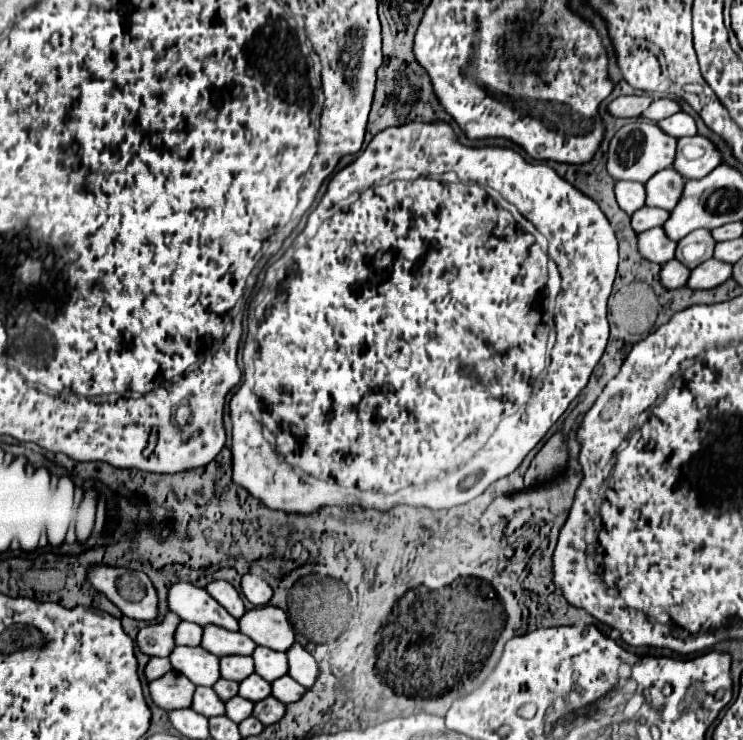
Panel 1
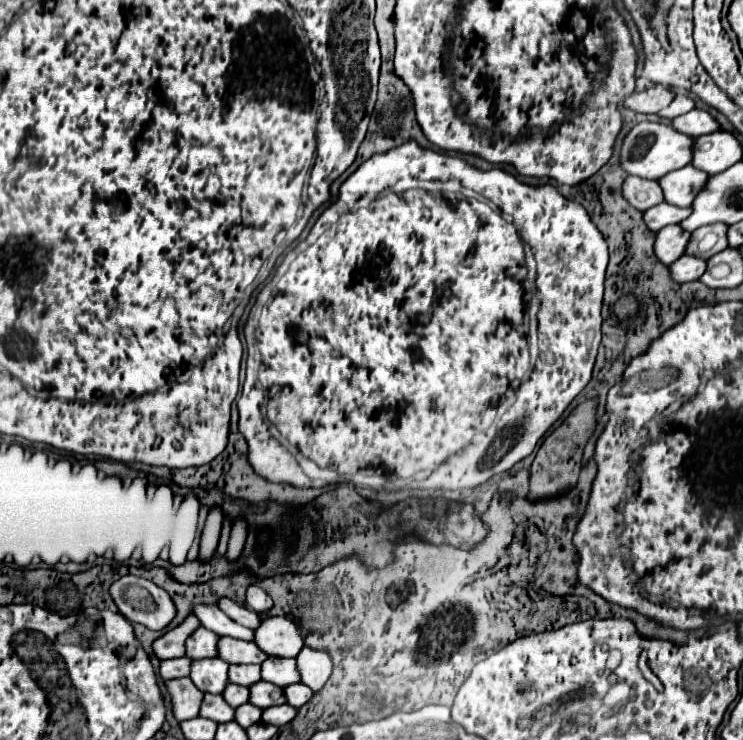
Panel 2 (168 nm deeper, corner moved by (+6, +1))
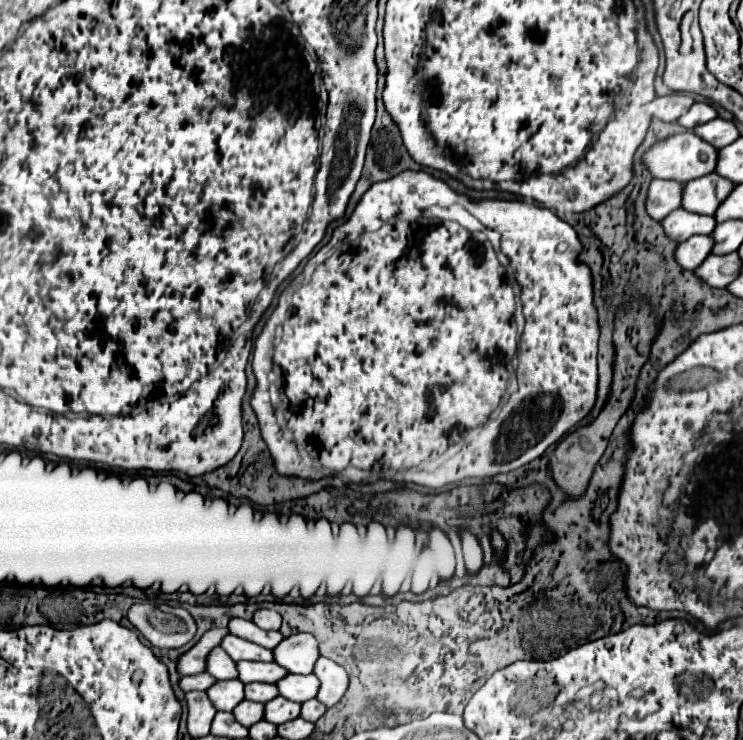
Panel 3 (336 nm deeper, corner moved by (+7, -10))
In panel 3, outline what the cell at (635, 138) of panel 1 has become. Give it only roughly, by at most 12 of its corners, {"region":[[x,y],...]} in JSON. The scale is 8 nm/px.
{"region":[[695,132],[675,134],[643,160],[653,178],[711,174],[719,150]]}

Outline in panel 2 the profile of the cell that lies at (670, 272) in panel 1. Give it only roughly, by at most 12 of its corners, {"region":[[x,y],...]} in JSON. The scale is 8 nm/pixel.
{"region":[[682,255],[670,265],[676,283],[696,281],[706,269],[704,259]]}

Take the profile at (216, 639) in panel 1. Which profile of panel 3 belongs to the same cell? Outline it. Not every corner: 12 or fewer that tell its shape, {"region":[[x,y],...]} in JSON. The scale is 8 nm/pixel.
{"region":[[237,662],[241,682],[277,684],[289,672],[275,662]]}

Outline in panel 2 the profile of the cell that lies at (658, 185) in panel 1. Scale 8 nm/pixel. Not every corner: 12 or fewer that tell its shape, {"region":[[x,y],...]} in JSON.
{"region":[[692,165],[660,177],[664,201],[690,207],[708,173]]}

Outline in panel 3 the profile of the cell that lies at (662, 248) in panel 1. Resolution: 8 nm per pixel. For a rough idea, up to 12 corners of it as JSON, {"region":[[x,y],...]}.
{"region":[[691,236],[675,258],[695,270],[711,254],[711,236]]}

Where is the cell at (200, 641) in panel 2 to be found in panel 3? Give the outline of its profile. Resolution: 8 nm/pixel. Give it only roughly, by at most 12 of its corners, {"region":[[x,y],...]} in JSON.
{"region":[[215,648],[207,656],[207,672],[217,680],[239,678],[235,660]]}

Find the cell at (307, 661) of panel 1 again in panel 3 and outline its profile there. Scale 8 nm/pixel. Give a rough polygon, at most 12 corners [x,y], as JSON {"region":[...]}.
{"region":[[319,658],[315,676],[321,680],[317,700],[335,706],[349,686],[343,666]]}

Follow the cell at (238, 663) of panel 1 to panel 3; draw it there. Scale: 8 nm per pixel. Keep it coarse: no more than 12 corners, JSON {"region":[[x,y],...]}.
{"region":[[245,684],[245,698],[267,702],[279,696],[275,684]]}

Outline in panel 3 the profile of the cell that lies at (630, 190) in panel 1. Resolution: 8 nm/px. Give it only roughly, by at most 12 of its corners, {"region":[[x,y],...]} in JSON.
{"region":[[653,180],[645,202],[649,216],[681,208],[683,182]]}

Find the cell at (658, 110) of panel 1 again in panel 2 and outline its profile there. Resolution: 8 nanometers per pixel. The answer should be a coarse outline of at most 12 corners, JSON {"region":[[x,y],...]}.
{"region":[[678,93],[658,115],[664,119],[684,115],[694,109],[688,95]]}

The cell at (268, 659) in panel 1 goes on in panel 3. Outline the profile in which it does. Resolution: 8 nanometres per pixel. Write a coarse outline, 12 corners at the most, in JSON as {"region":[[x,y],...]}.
{"region":[[289,674],[277,682],[281,696],[307,702],[319,692],[319,678]]}

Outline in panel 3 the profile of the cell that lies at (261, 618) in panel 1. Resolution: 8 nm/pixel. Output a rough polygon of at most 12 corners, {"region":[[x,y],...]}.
{"region":[[293,634],[275,662],[293,674],[313,674],[319,646],[313,634]]}

